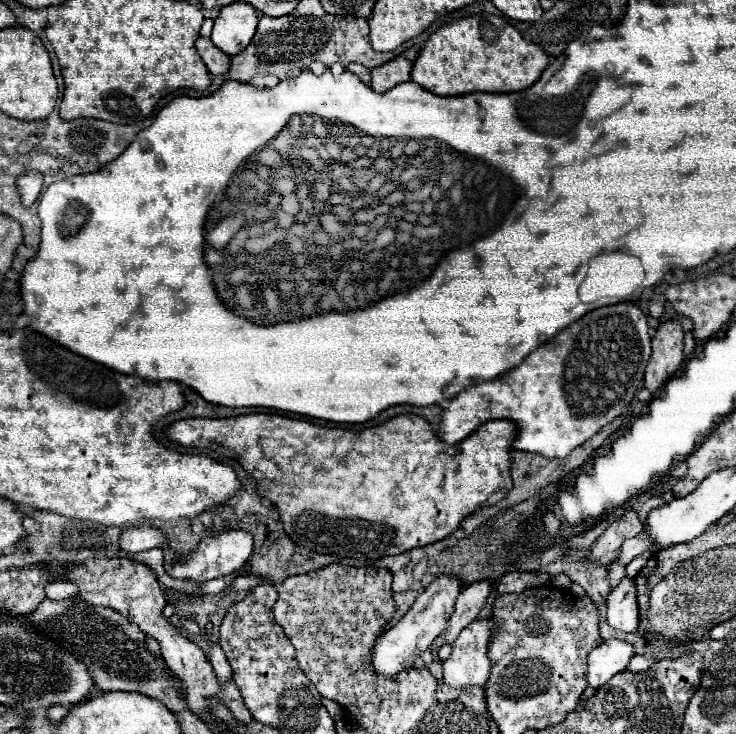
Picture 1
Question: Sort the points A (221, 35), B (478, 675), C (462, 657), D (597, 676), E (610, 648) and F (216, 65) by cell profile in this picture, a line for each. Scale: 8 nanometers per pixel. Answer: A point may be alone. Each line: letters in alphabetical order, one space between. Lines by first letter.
A
B C
D E
F

